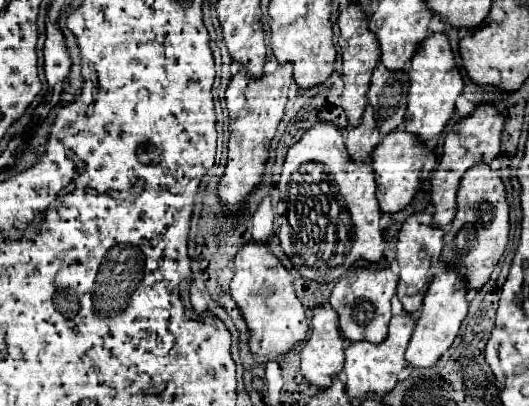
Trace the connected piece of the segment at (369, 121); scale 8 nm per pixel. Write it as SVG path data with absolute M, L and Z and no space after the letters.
M368 104L358 126L346 130L346 148L354 160L370 160L370 152L380 142L380 132L374 120L374 110Z

